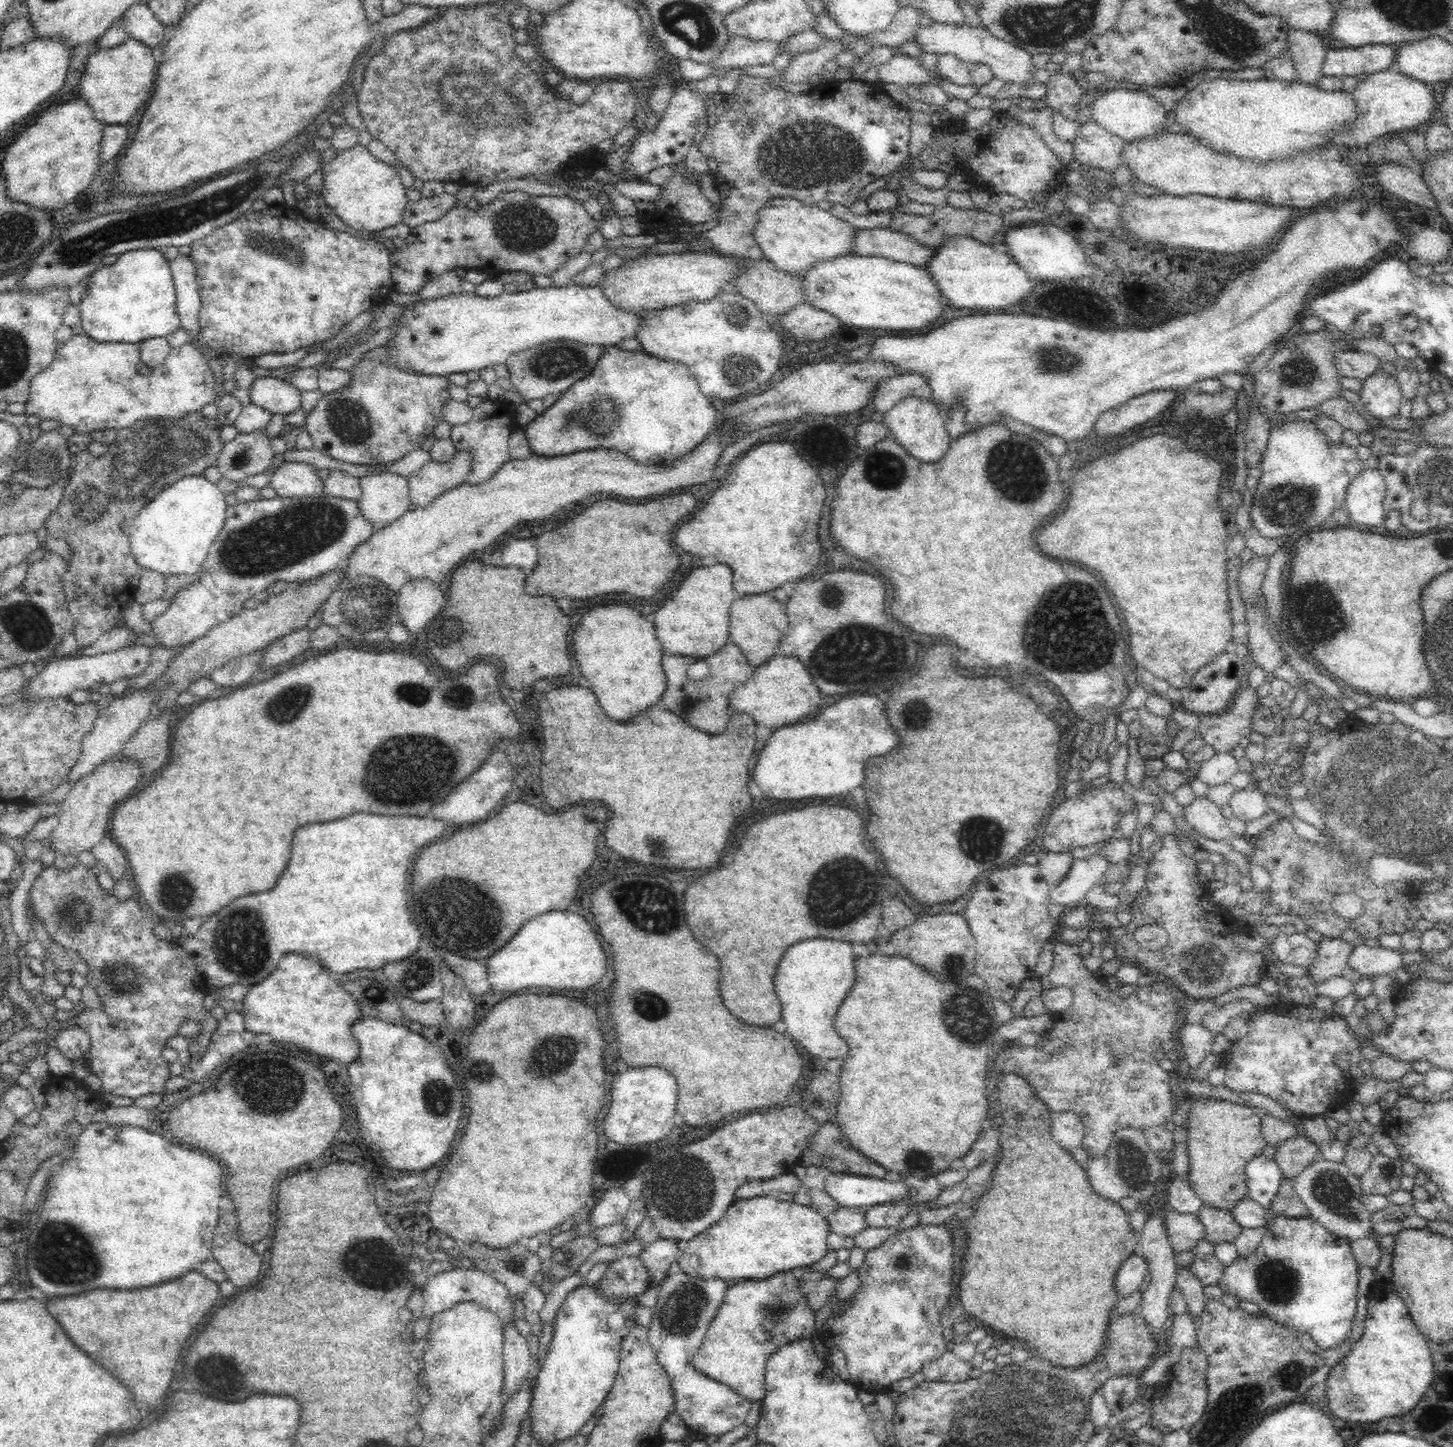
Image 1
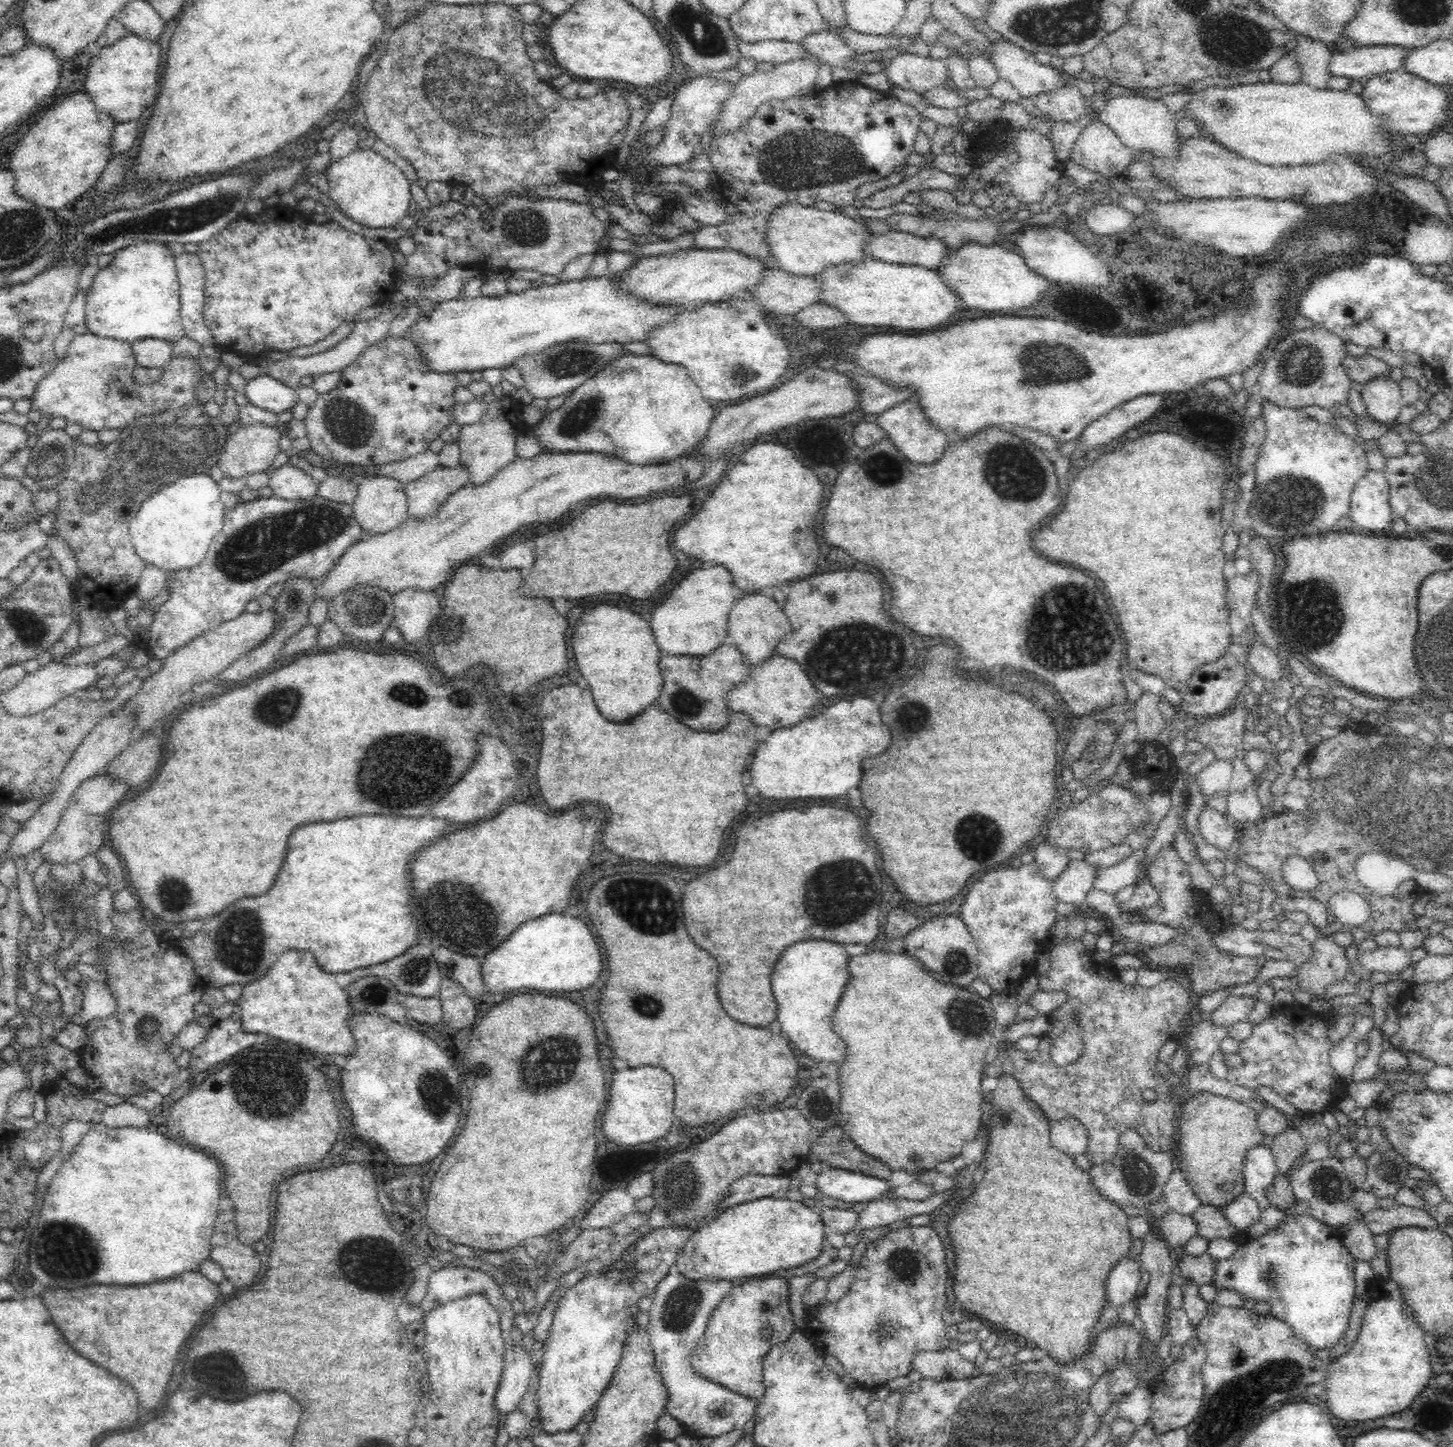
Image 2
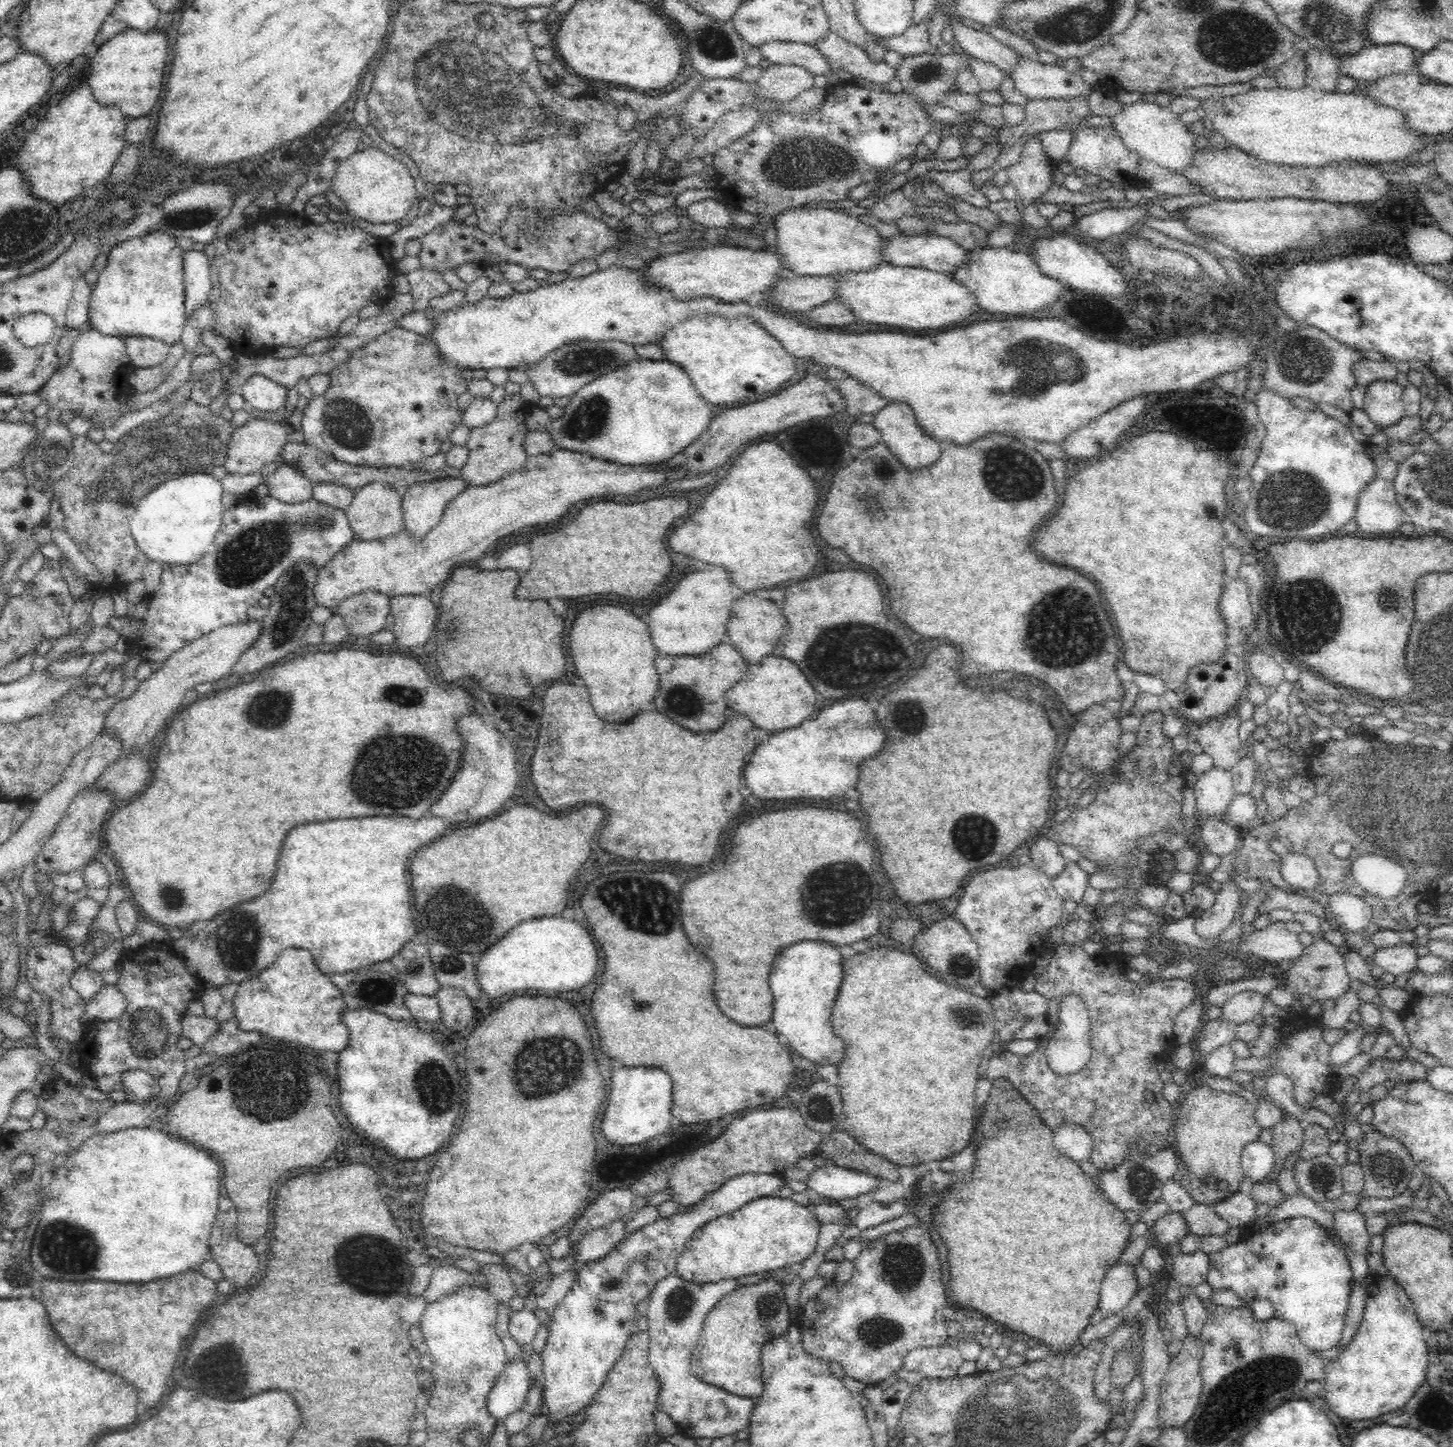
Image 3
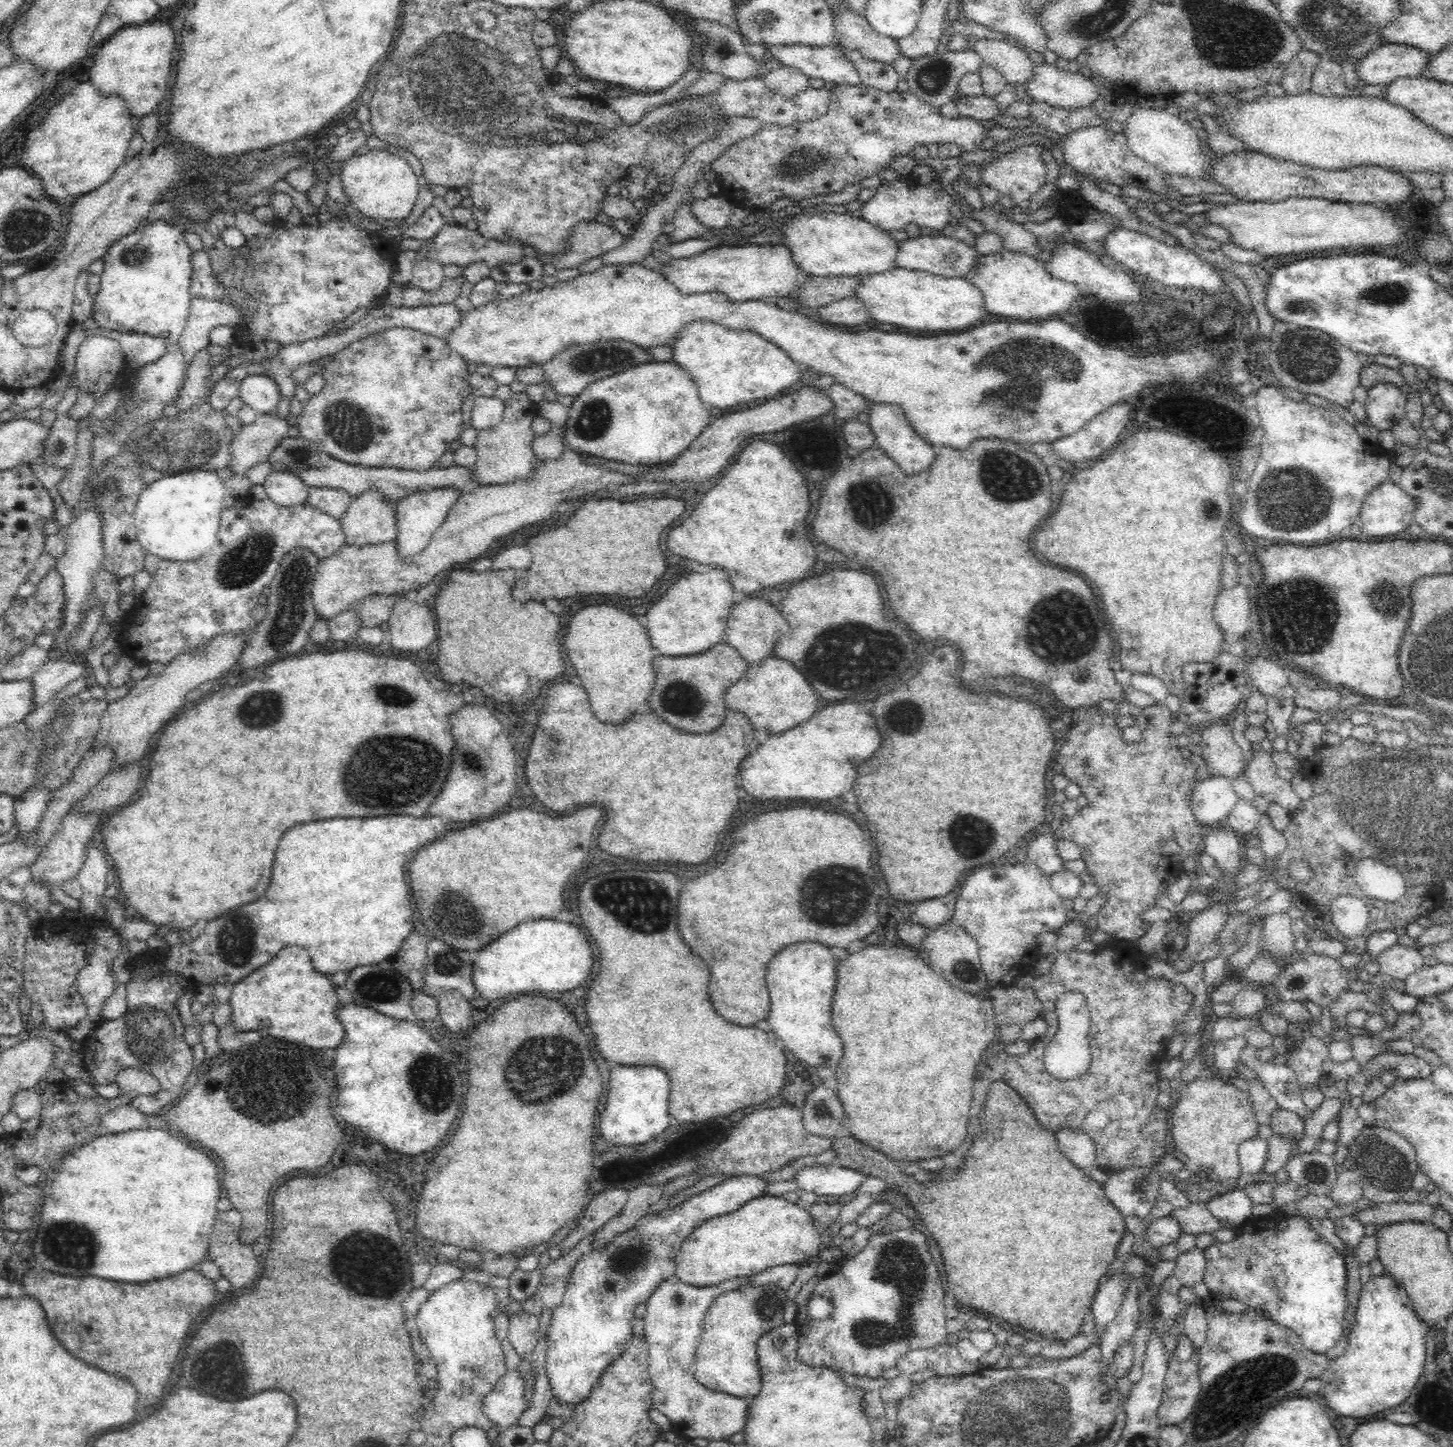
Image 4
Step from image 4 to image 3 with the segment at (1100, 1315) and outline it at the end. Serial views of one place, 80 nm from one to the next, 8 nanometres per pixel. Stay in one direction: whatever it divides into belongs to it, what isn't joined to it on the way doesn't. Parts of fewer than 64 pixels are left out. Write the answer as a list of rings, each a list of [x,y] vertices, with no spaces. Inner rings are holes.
[[[1117,1262],[1106,1271],[1099,1292],[1098,1309],[1106,1313],[1106,1317],[1116,1315],[1126,1307],[1138,1290],[1134,1267],[1128,1263]]]

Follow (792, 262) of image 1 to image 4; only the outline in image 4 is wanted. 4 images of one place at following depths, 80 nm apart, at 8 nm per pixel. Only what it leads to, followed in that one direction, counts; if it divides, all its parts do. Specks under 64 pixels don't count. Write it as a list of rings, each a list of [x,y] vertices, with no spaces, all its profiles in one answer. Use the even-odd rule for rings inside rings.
[[[820,212],[815,214],[804,214],[796,215],[795,218],[792,220],[788,220],[786,224],[786,228],[784,229],[784,234],[786,238],[782,240],[782,243],[786,245],[791,252],[792,258],[794,262],[807,274],[814,275],[816,277],[823,277],[823,276],[839,276],[839,277],[852,277],[861,274],[872,274],[872,273],[881,273],[887,270],[892,270],[893,268],[898,267],[897,264],[897,254],[900,252],[900,243],[896,241],[896,239],[892,238],[890,234],[882,228],[878,226],[873,226],[868,221],[862,219],[862,217],[858,216],[855,213],[836,213],[836,212]]]

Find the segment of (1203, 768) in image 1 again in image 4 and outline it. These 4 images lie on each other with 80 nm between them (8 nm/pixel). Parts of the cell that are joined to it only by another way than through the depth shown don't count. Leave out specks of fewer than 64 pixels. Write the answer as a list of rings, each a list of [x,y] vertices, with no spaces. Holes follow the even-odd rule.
[[[1210,776],[1197,782],[1191,796],[1191,809],[1201,825],[1224,825],[1225,818],[1239,800],[1232,780],[1222,776]]]

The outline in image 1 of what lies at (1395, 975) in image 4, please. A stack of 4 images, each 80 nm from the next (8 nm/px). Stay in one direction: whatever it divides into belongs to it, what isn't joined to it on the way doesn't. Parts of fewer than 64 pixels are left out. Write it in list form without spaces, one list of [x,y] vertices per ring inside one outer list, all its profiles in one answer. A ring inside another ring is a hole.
[[[1365,945],[1352,950],[1349,958],[1349,968],[1359,973],[1360,977],[1371,979],[1376,975],[1390,975],[1399,968],[1405,968],[1401,950],[1388,948],[1368,948]]]

